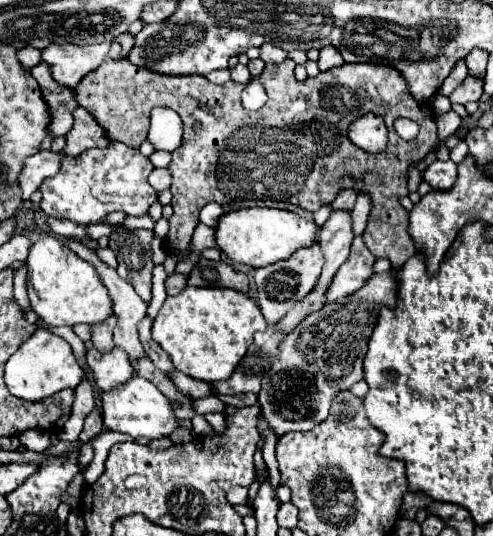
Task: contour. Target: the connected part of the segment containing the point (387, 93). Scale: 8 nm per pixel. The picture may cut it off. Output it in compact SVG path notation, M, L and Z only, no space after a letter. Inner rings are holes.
M108 59L80 81L80 85L76 87L76 101L100 123L100 127L108 133L110 139L126 143L128 147L134 149L138 149L148 135L150 111L154 107L160 105L176 109L178 115L182 117L184 123L182 145L176 151L172 151L172 161L168 165L168 171L172 175L170 191L174 195L172 199L174 215L170 217L170 233L164 241L166 249L178 253L178 259L184 259L188 255L190 237L194 233L194 227L198 225L198 213L208 201L226 205L236 199L270 199L278 203L280 201L290 203L306 211L316 211L320 209L322 203L332 203L342 189L354 189L354 191L368 191L372 197L368 227L362 235L366 247L372 251L374 257L388 259L396 269L404 265L406 259L410 259L416 253L416 245L408 233L410 227L408 211L398 203L398 199L402 195L408 195L406 165L420 161L422 147L434 147L436 129L430 107L410 97L410 85L406 85L402 73L398 73L390 65L380 63L352 63L352 65L346 63L342 67L322 71L316 77L308 77L306 81L298 81L292 71L292 59L284 59L278 65L266 65L258 81L264 85L268 101L262 109L248 111L240 105L242 83L236 83L232 79L224 85L214 85L202 75L170 77L134 67L126 59L120 61ZM366 113L380 115L388 127L388 147L382 153L366 153L354 145L344 143L348 125ZM398 117L408 117L420 125L418 145L416 139L404 141L398 137L398 133L392 127L394 119ZM198 121L202 125L200 131L194 129L194 123Z

